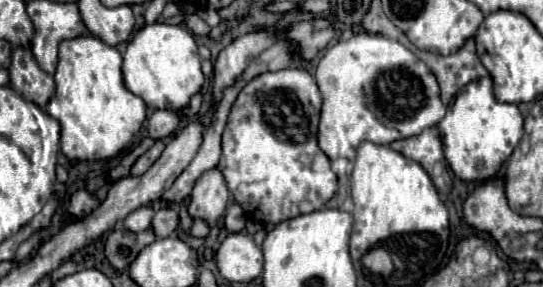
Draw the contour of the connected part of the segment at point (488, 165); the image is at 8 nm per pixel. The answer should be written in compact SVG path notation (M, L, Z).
M481 77L477 81L471 81L469 85L465 85L455 99L451 101L447 115L443 117L443 121L437 125L441 131L441 139L443 139L443 153L445 159L449 163L449 167L453 169L453 173L463 179L463 181L483 181L493 177L501 165L509 159L509 155L513 153L513 149L519 145L524 131L524 119L521 117L520 110L517 105L507 105L507 103L499 103L493 95L493 79L491 77Z

